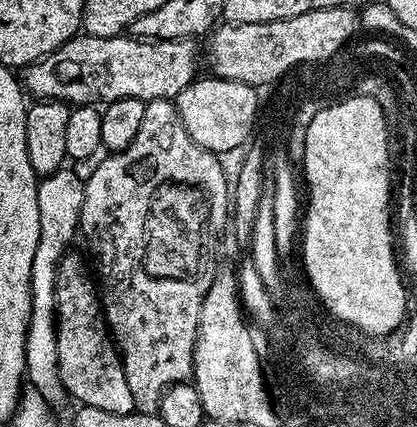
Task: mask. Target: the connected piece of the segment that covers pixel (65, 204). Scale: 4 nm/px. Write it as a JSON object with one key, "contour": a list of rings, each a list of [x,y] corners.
{"contour":[[[69,169],[55,171],[39,180],[36,188],[38,197],[38,217],[40,218],[40,240],[38,249],[34,249],[34,261],[30,273],[32,290],[32,308],[26,333],[26,353],[24,370],[31,386],[42,393],[42,397],[53,408],[60,409],[64,402],[69,402],[68,389],[60,380],[58,369],[58,345],[56,344],[56,270],[60,259],[69,250],[68,242],[77,238],[80,226],[80,210],[84,200],[84,179],[76,176]]]}

